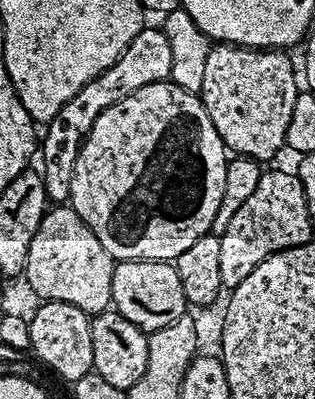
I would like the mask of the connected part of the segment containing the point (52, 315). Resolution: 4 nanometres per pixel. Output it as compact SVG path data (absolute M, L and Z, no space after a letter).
M44 301L28 321L31 352L36 352L41 363L49 365L58 376L65 377L68 383L75 383L93 372L94 347L90 347L91 326L89 314L83 313L78 307L61 301Z

